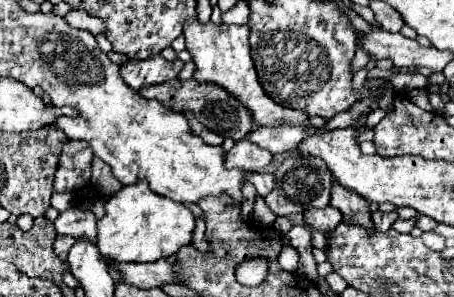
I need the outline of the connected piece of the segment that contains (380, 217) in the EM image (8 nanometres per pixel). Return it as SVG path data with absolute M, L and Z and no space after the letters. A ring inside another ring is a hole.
M373 212L373 224L375 224L375 230L377 232L387 232L387 230L391 230L391 226L393 226L393 222L397 220L399 216L397 216L397 212Z

